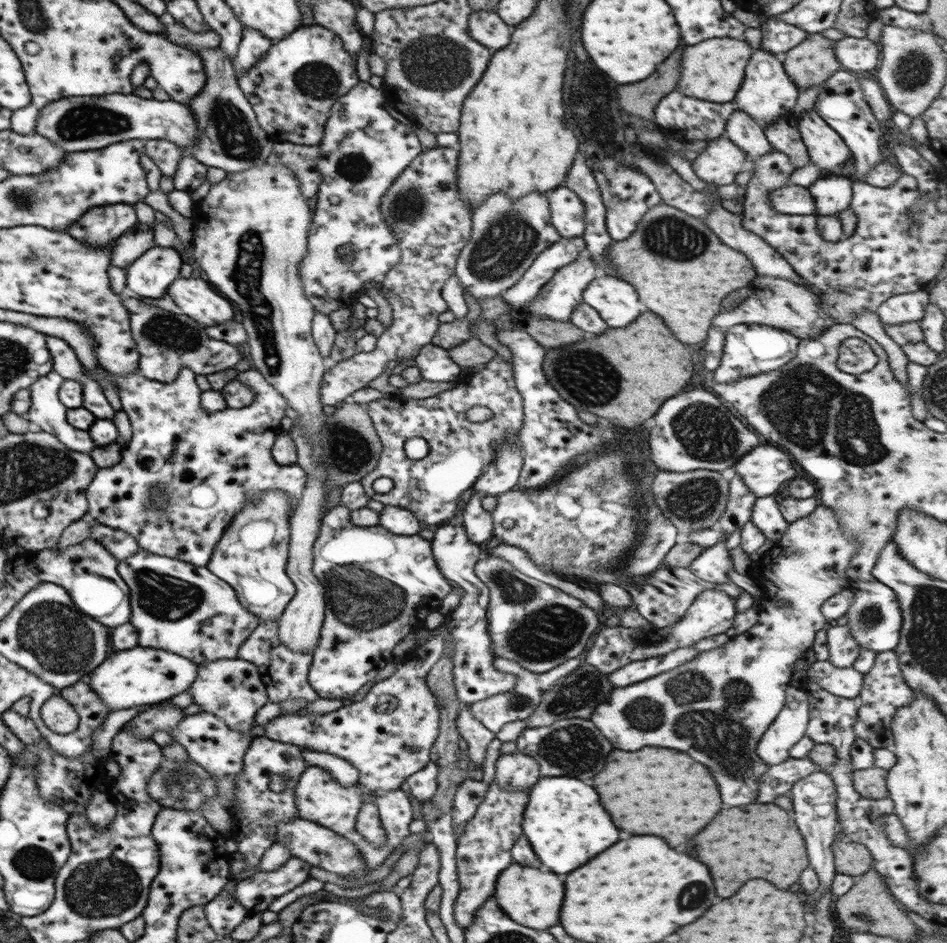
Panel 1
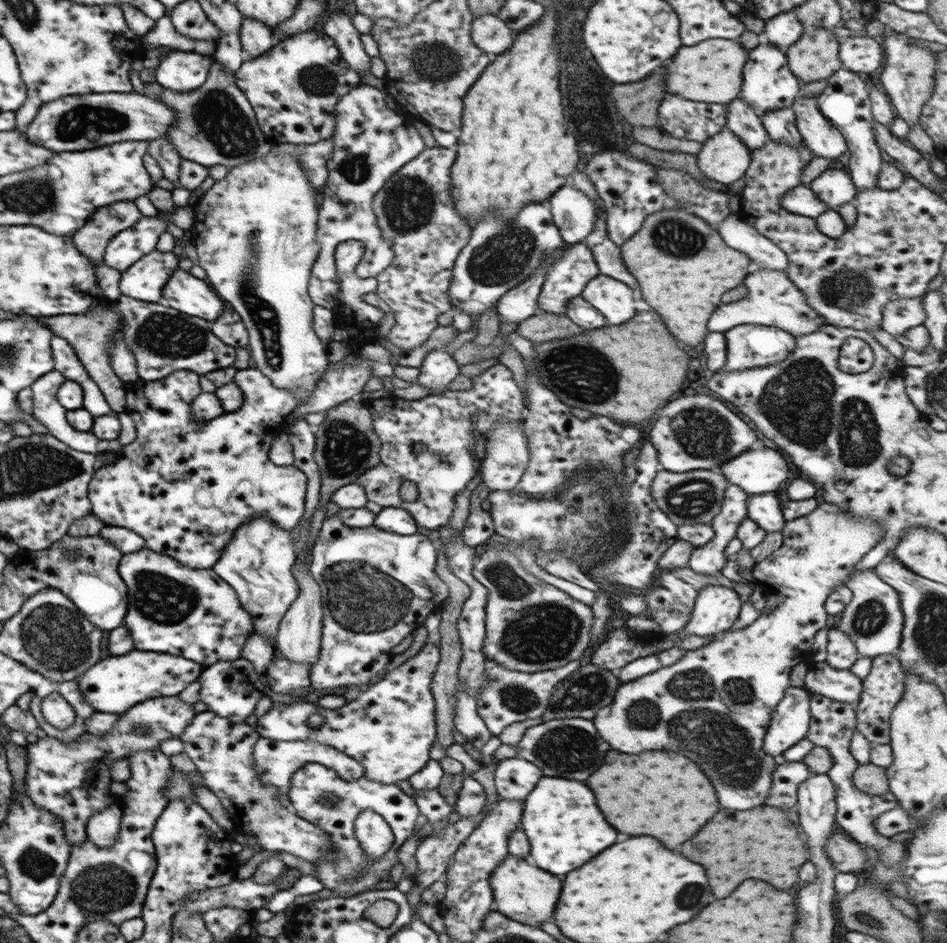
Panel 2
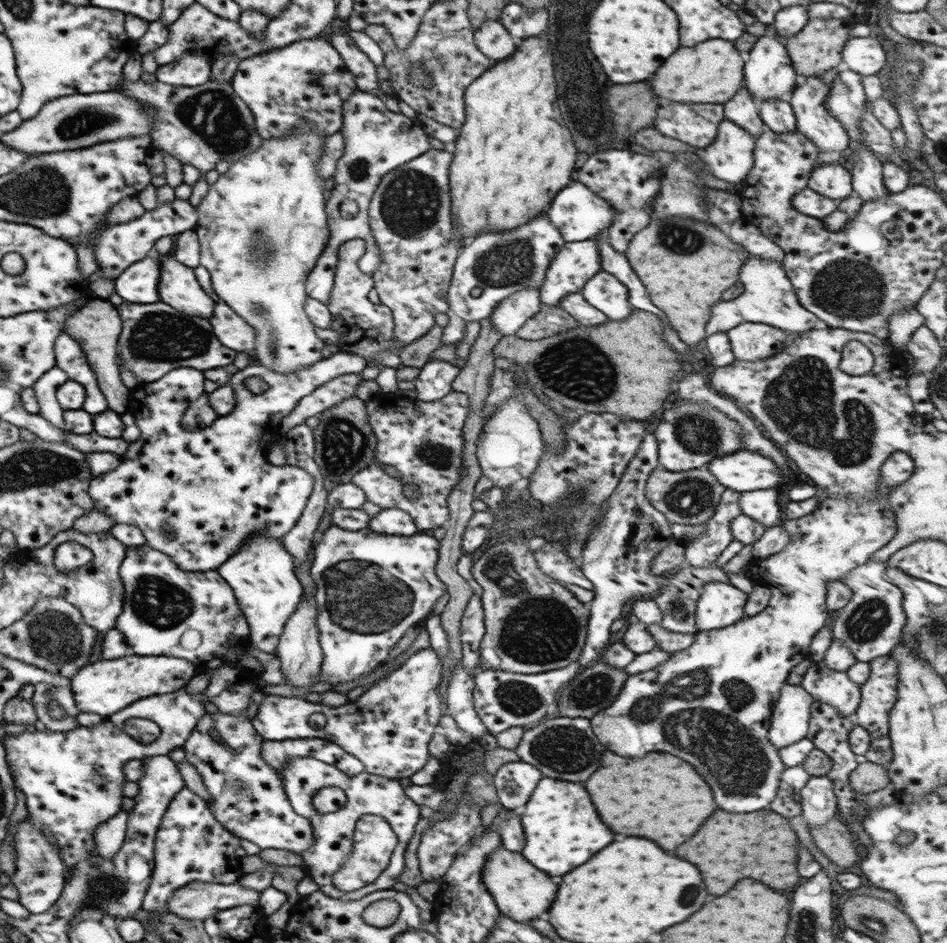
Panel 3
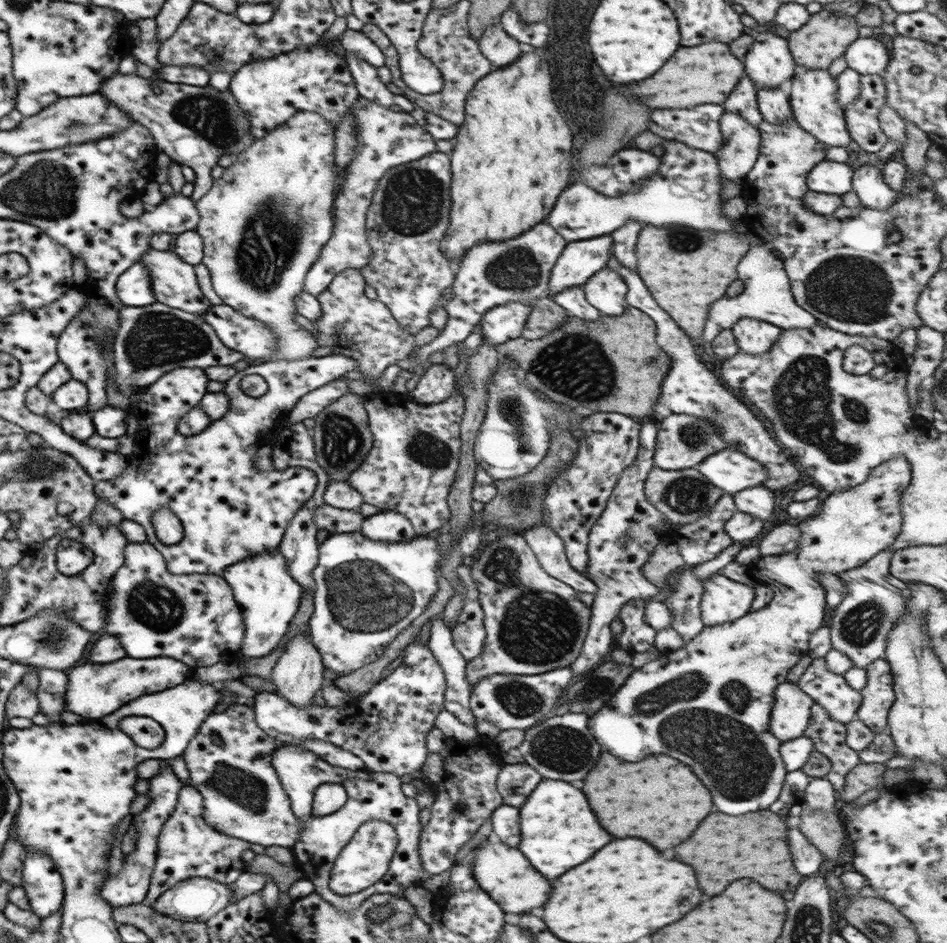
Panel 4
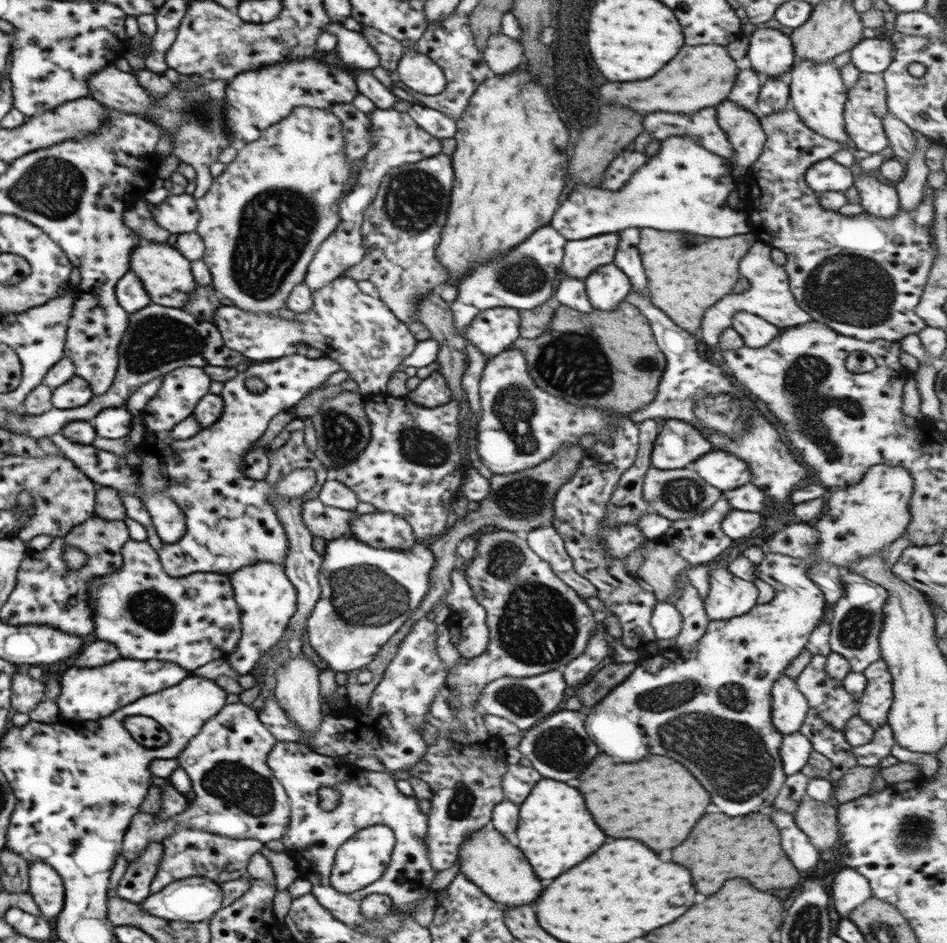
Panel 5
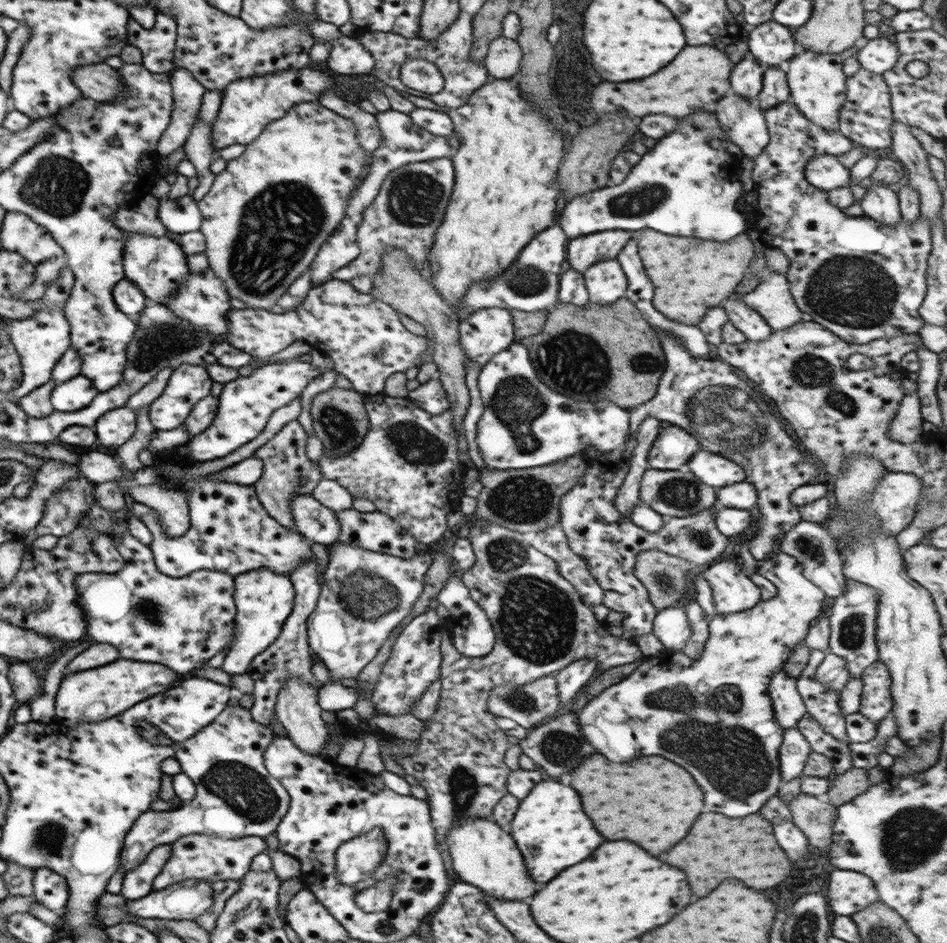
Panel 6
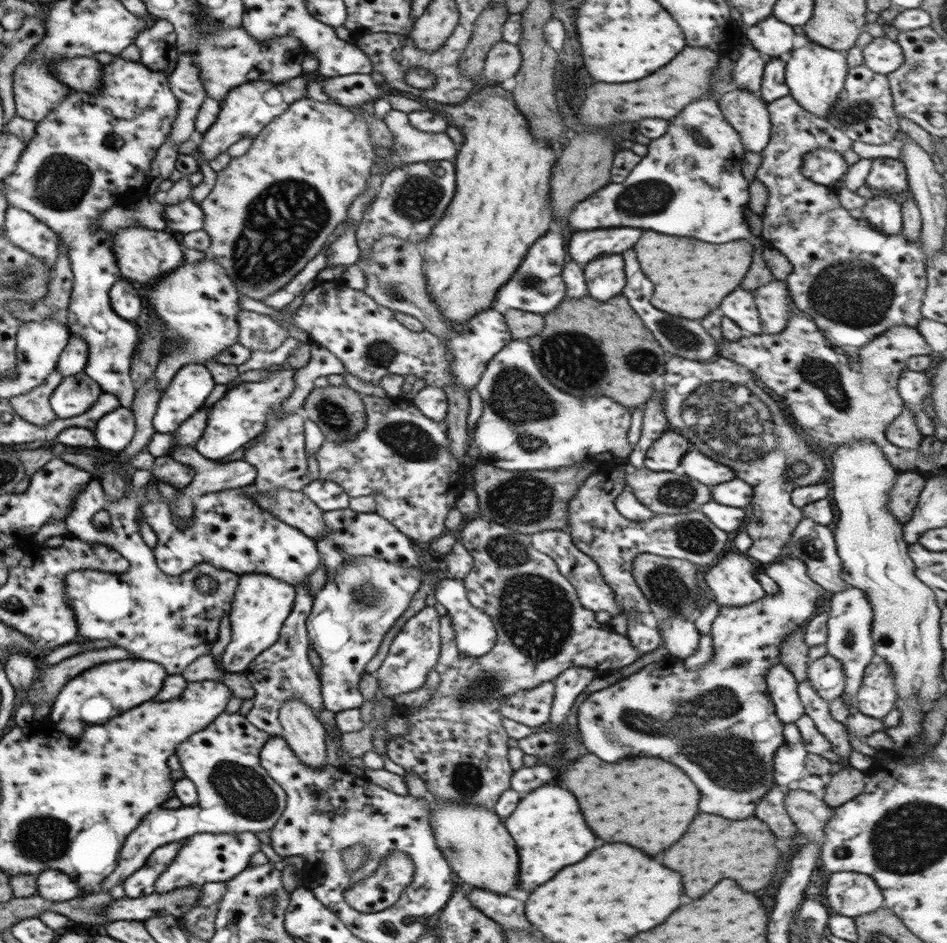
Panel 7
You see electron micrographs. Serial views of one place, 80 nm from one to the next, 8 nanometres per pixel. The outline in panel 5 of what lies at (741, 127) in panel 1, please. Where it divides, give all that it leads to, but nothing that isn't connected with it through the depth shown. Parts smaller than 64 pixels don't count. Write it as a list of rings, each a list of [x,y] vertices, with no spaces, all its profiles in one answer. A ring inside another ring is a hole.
[[[750,68],[739,70],[733,86],[726,96],[726,100],[747,110],[749,113],[757,114],[756,96],[758,95],[762,77]]]

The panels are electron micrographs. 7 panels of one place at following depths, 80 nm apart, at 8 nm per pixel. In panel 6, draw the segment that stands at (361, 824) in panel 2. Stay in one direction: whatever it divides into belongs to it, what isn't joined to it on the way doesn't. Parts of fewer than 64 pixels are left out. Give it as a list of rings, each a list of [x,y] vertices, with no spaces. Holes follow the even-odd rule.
[[[371,827],[367,832],[346,840],[334,854],[334,877],[343,886],[369,878],[381,864],[387,850],[384,832]]]

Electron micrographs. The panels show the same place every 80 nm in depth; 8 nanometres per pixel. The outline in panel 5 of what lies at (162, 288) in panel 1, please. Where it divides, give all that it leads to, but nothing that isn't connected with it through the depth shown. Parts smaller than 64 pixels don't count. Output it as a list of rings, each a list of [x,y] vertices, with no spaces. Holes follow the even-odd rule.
[[[127,271],[114,286],[115,296],[119,306],[129,314],[146,307],[150,303],[149,295],[133,271]]]

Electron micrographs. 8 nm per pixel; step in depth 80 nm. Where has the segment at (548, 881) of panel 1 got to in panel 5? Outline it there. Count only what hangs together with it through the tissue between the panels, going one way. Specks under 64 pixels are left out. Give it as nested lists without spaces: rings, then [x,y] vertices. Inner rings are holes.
[[[490,824],[480,830],[469,832],[458,846],[459,873],[470,880],[485,896],[488,896],[499,906],[515,908],[535,902],[543,890],[539,878],[533,874],[531,866],[523,858],[523,854],[511,846],[502,834],[499,834]]]

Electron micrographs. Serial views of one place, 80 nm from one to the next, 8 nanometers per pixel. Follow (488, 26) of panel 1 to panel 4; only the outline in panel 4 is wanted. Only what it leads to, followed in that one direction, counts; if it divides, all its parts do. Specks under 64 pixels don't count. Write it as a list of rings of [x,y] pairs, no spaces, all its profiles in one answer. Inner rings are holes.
[[[491,26],[483,32],[483,36],[479,38],[478,48],[479,52],[491,63],[493,69],[503,68],[511,64],[521,53],[521,44],[510,38],[503,32],[500,26]]]

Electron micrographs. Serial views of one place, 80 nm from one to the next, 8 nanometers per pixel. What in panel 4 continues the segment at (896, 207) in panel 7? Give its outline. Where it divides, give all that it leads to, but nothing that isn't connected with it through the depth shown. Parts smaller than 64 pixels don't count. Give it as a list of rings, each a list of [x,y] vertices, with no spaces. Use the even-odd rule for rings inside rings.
[[[863,163],[852,170],[853,191],[863,207],[884,209],[890,207],[899,195],[891,190],[882,179],[879,166]]]

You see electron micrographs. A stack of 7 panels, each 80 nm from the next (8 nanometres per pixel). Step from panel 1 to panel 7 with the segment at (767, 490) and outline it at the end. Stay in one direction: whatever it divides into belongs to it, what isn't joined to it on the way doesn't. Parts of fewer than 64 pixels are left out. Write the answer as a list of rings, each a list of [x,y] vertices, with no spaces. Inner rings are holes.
[[[694,447],[681,457],[679,466],[683,470],[683,475],[709,488],[733,479],[731,468],[707,458]]]

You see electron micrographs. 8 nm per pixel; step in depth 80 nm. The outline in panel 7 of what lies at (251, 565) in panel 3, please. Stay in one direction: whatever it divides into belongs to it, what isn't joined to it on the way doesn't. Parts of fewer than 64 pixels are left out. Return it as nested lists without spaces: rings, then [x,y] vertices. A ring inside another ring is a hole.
[[[257,573],[238,575],[236,590],[227,615],[230,641],[220,658],[221,670],[225,673],[244,674],[246,666],[278,639],[279,629],[292,609],[295,590],[289,584],[271,577]]]

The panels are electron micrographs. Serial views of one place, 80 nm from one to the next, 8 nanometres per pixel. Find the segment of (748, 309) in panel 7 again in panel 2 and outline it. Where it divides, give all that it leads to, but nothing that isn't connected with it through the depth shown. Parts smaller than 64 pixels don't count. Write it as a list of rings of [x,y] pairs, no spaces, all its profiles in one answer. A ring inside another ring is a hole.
[[[755,324],[737,325],[724,332],[724,339],[726,359],[721,369],[726,372],[749,370],[750,368],[777,364],[785,360],[787,355],[795,348],[794,336],[772,326],[759,326]]]

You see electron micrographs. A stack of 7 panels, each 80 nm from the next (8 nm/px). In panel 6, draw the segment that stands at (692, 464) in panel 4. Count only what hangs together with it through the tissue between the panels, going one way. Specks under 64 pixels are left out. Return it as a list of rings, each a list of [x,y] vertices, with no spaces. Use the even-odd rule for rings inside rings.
[[[663,424],[647,453],[649,468],[677,470],[700,450],[698,440],[680,426]]]

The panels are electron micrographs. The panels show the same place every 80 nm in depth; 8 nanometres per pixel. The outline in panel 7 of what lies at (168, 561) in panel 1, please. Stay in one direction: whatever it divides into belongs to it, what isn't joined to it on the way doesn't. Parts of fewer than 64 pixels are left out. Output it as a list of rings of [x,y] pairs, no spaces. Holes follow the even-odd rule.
[[[138,470],[129,479],[127,492],[119,500],[109,500],[103,495],[103,489],[99,480],[92,479],[87,486],[76,496],[72,508],[64,518],[67,535],[83,540],[88,543],[99,543],[116,550],[128,562],[128,567],[122,573],[108,573],[97,570],[73,570],[63,577],[63,592],[67,606],[71,608],[77,620],[79,636],[89,638],[89,640],[109,640],[115,646],[121,646],[127,650],[133,658],[148,660],[160,664],[168,675],[176,675],[183,672],[199,655],[209,652],[211,646],[217,640],[218,622],[222,614],[228,614],[231,608],[231,600],[236,590],[238,575],[234,572],[224,571],[215,568],[210,564],[196,564],[193,568],[186,570],[179,576],[169,576],[163,574],[155,564],[154,553],[149,548],[139,534],[139,522],[141,519],[141,490],[154,480],[154,476],[146,470]],[[105,511],[109,515],[109,527],[107,529],[96,529],[91,524],[91,519],[95,513]],[[197,576],[209,576],[217,585],[217,590],[213,594],[200,594],[195,588]]]

